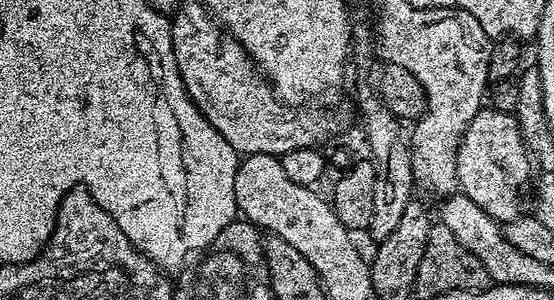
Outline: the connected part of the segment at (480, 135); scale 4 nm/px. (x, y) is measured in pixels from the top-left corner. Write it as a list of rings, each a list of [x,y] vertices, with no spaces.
[[[481,109],[476,113],[457,149],[457,177],[458,190],[467,195],[469,201],[481,205],[481,209],[500,224],[505,225],[524,214],[523,194],[526,191],[528,194],[533,164],[512,112]]]

